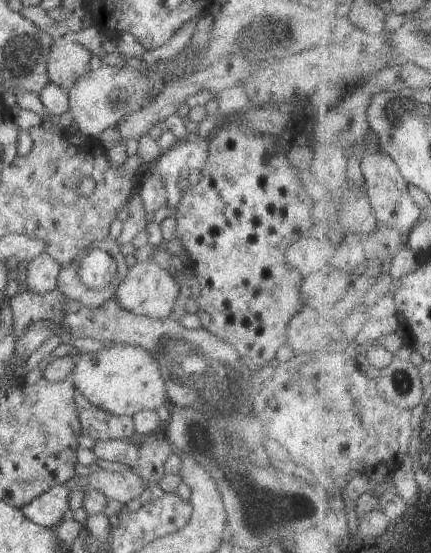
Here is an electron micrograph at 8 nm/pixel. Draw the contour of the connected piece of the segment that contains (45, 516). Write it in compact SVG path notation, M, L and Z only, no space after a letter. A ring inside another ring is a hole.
M63 484L56 485L31 503L19 507L19 511L35 525L55 527L64 516L71 514L68 505L71 491Z

